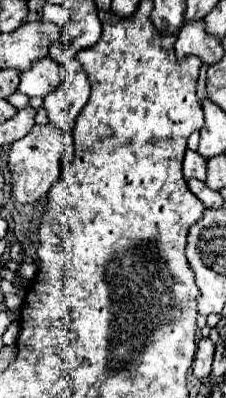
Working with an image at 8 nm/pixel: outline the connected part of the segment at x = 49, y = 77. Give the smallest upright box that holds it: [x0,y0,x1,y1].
[19,58,61,96]

